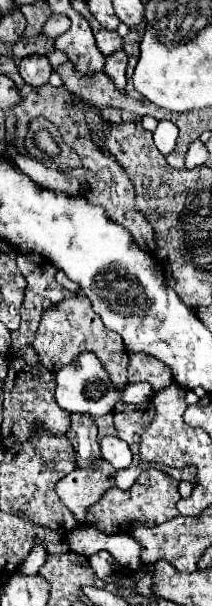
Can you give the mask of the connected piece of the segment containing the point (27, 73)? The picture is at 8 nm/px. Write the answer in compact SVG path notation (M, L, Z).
M42 55L24 57L18 67L20 67L22 79L28 85L44 85L44 83L48 83L48 77L52 73L52 67L50 67L48 57L42 57Z

